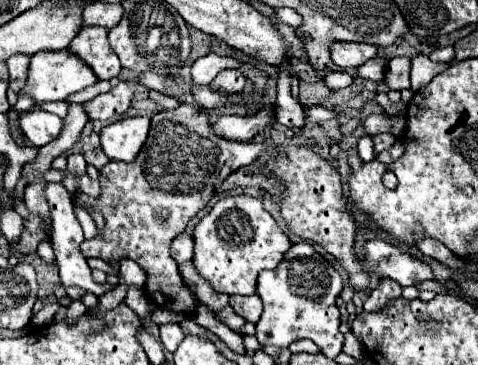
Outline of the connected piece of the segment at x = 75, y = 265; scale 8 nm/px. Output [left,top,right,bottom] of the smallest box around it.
[45,182,113,296]

